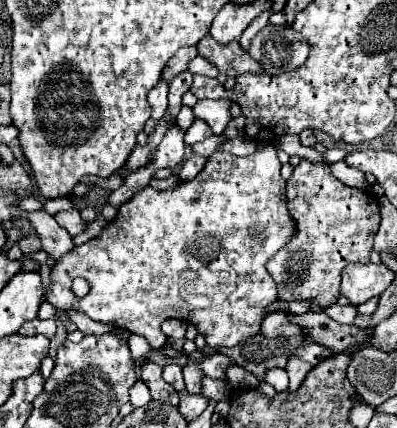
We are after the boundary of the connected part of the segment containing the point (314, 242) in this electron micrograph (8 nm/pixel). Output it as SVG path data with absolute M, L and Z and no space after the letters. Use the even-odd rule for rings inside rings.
M302 159L296 167L294 173L288 179L288 191L286 191L288 207L290 213L296 221L298 233L296 237L282 249L278 251L272 261L268 263L268 271L272 273L274 281L278 283L278 297L282 301L302 301L302 299L312 299L314 305L334 305L340 297L340 281L342 281L342 269L350 263L368 263L370 261L370 249L374 243L374 235L378 233L380 227L380 203L374 195L348 187L340 183L326 165L322 163L312 163L308 159Z

